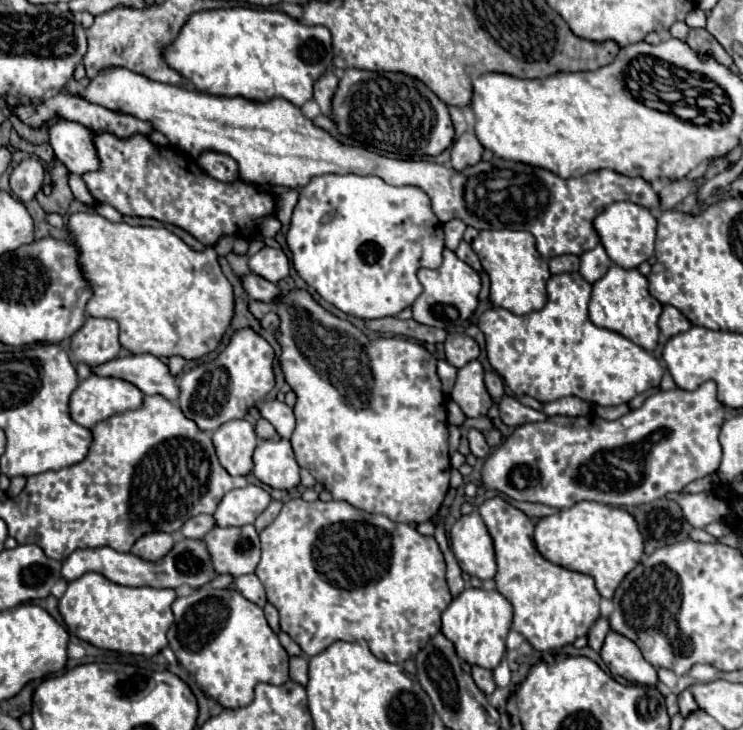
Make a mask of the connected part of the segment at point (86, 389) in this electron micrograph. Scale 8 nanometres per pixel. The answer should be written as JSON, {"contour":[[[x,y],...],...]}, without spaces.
{"contour":[[[90,375],[86,381],[82,381],[78,385],[78,389],[72,393],[70,399],[70,413],[72,419],[88,429],[92,429],[94,425],[98,425],[100,421],[106,421],[112,415],[120,415],[132,409],[140,409],[144,401],[144,393],[134,387],[132,383],[124,381],[124,379],[116,379],[116,377],[100,377],[100,375]]]}

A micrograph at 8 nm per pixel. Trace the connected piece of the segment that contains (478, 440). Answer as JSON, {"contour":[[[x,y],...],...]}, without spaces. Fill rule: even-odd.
{"contour":[[[478,429],[468,431],[468,441],[470,441],[470,451],[472,451],[474,457],[488,457],[490,445],[486,443],[484,435],[482,435]]]}

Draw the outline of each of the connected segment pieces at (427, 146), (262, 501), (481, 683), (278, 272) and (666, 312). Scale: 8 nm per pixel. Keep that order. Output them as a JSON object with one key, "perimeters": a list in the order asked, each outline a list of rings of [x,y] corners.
{"perimeters":[[[[346,69],[344,77],[338,83],[338,89],[332,97],[332,115],[336,119],[336,127],[344,137],[354,139],[362,147],[384,151],[384,155],[396,155],[400,159],[420,159],[420,157],[436,157],[446,147],[452,145],[454,129],[452,119],[448,115],[446,103],[442,103],[422,81],[408,77],[404,73],[384,73],[384,71],[362,71],[362,69]]],[[[246,485],[244,489],[234,489],[224,495],[220,501],[214,517],[216,525],[228,527],[228,525],[246,525],[254,523],[254,519],[268,507],[272,501],[270,493],[256,485]]],[[[472,667],[472,677],[474,677],[476,685],[478,685],[486,695],[490,695],[490,693],[496,689],[496,683],[494,683],[494,677],[492,677],[492,671],[490,671],[490,669]]],[[[264,247],[256,255],[248,257],[248,267],[250,267],[252,273],[264,277],[266,281],[278,283],[280,279],[288,277],[290,261],[288,261],[284,251],[272,249],[272,247]]],[[[666,305],[662,309],[660,319],[658,319],[658,327],[660,327],[660,333],[664,337],[674,337],[674,335],[678,335],[682,331],[688,331],[692,327],[692,323],[676,307]]]]}

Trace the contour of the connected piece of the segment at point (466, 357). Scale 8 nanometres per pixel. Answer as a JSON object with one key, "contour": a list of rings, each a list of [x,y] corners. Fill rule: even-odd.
{"contour":[[[450,333],[444,341],[444,351],[446,351],[446,361],[458,369],[478,359],[480,355],[478,343],[466,333]]]}

